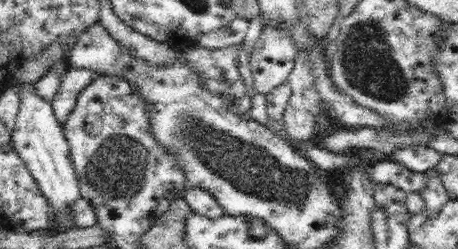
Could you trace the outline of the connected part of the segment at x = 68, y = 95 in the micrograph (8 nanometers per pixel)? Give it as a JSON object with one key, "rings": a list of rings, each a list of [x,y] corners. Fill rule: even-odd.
{"rings":[[[71,67],[67,70],[66,74],[60,78],[60,89],[51,100],[51,106],[55,118],[59,120],[63,126],[72,113],[72,109],[74,109],[80,91],[88,86],[88,83],[92,82],[92,78],[98,75],[96,71]]]}

